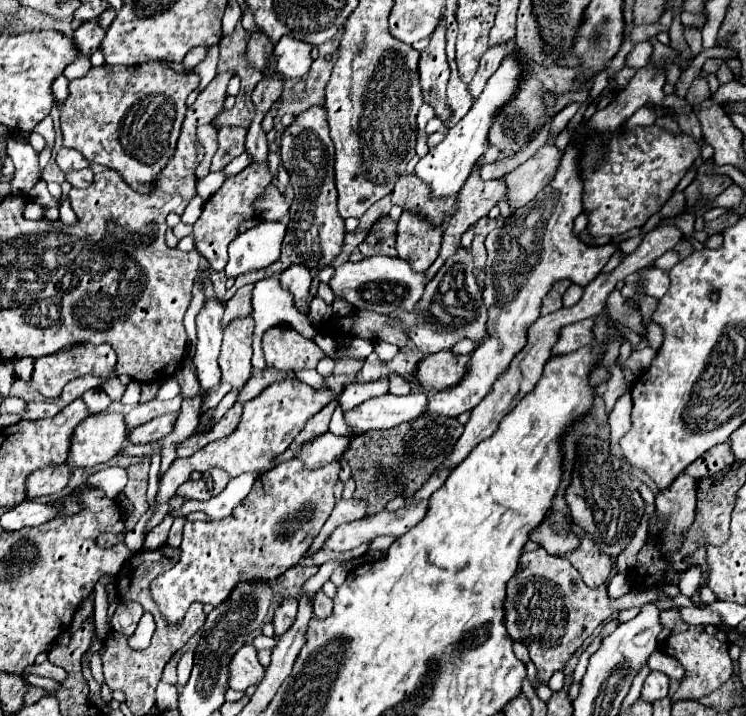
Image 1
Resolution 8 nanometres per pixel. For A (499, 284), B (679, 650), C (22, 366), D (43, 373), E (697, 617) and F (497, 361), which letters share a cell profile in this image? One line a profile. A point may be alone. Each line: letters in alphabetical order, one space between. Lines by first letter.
A F
B
C
D
E

